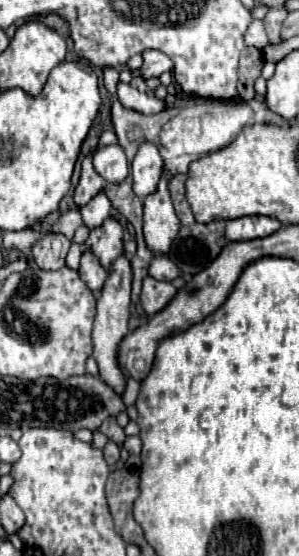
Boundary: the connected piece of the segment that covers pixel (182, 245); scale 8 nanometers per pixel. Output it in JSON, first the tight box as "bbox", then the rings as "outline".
{"bbox":[167,173,225,275],"outline":[[[177,173],[169,179],[169,191],[171,191],[171,199],[173,199],[173,205],[175,205],[175,211],[181,219],[181,229],[179,229],[179,235],[171,247],[171,251],[167,253],[167,257],[177,263],[177,267],[185,273],[185,275],[195,275],[199,271],[203,271],[207,265],[211,265],[211,261],[219,255],[219,251],[225,247],[225,221],[213,221],[213,223],[197,223],[193,213],[191,213],[191,207],[185,199],[185,181],[187,181],[187,175],[185,173]]]}

